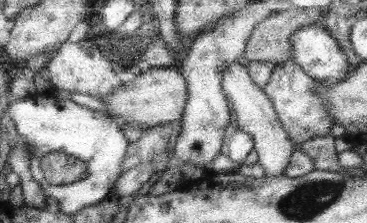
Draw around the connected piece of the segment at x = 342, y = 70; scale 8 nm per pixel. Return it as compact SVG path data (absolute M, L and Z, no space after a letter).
M320 22L290 35L290 53L294 63L316 81L330 79L333 84L350 70L340 46Z

